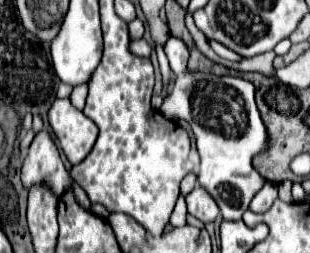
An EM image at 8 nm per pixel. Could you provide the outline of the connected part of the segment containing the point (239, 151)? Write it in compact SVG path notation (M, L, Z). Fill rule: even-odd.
M171 36L165 42L165 54L177 80L159 112L165 118L181 116L191 126L197 152L201 156L197 172L199 186L213 196L221 208L223 220L241 220L243 212L249 208L251 198L265 184L259 172L255 172L251 166L251 158L267 148L265 124L255 106L255 88L243 78L187 70L189 50L179 38Z

